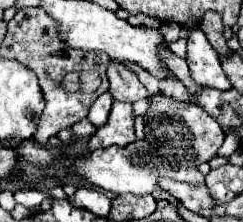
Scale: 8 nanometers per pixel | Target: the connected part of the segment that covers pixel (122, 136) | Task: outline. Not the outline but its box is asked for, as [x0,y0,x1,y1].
[88,102,134,152]

